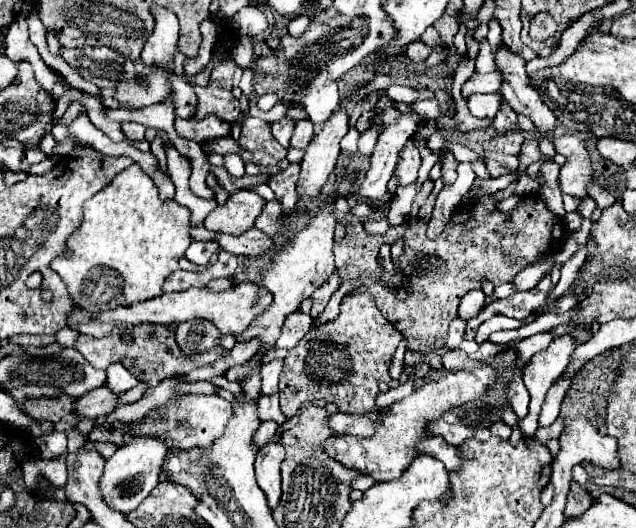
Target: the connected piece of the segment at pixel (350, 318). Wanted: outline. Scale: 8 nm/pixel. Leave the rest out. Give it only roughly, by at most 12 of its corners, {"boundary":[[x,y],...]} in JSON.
{"boundary":[[369,291],[289,351],[283,415],[373,411],[403,335]]}

